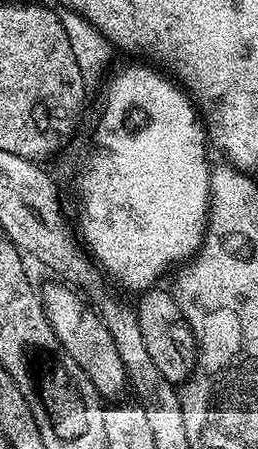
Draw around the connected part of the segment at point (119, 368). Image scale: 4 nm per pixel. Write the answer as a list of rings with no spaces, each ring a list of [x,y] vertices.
[[[53,280],[44,288],[41,287],[41,300],[44,306],[44,314],[47,316],[51,329],[54,330],[55,337],[60,345],[72,358],[82,367],[83,372],[94,383],[94,388],[98,390],[101,399],[114,400],[123,388],[127,387],[127,376],[125,366],[117,354],[117,347],[105,326],[99,313],[84,304],[80,295],[73,287],[65,283]]]

